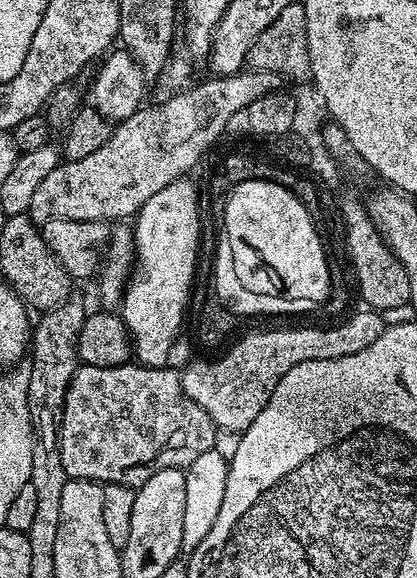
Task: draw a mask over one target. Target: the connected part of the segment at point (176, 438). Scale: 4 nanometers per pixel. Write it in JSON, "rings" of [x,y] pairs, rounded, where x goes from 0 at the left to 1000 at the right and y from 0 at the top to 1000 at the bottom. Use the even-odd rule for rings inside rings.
{"rings":[[[326,626],[273,637],[194,630],[170,654],[146,704],[141,792],[168,830],[228,830],[235,837],[336,841],[381,813],[451,810],[477,785],[513,780],[523,739],[511,725],[448,682],[434,666],[434,644],[415,633],[350,637]]]}

